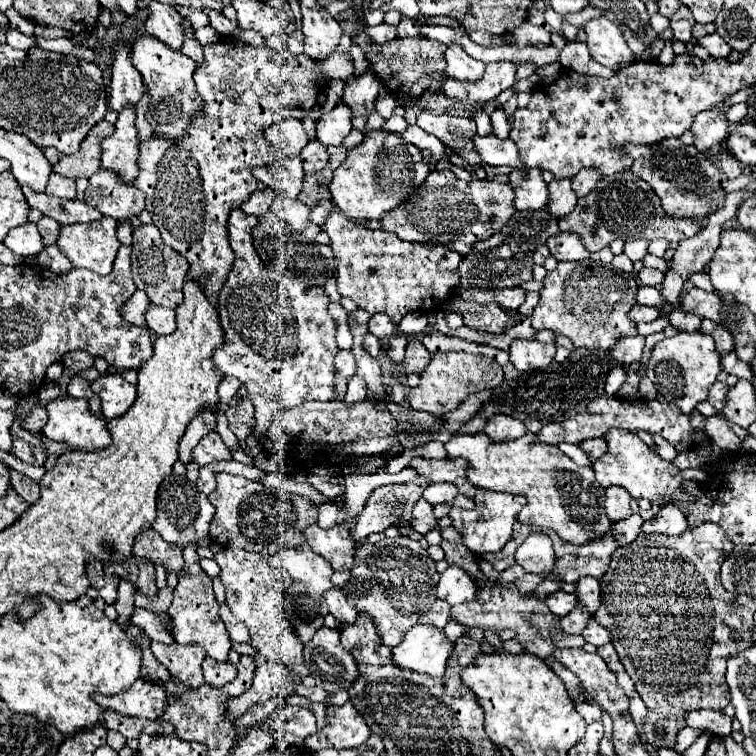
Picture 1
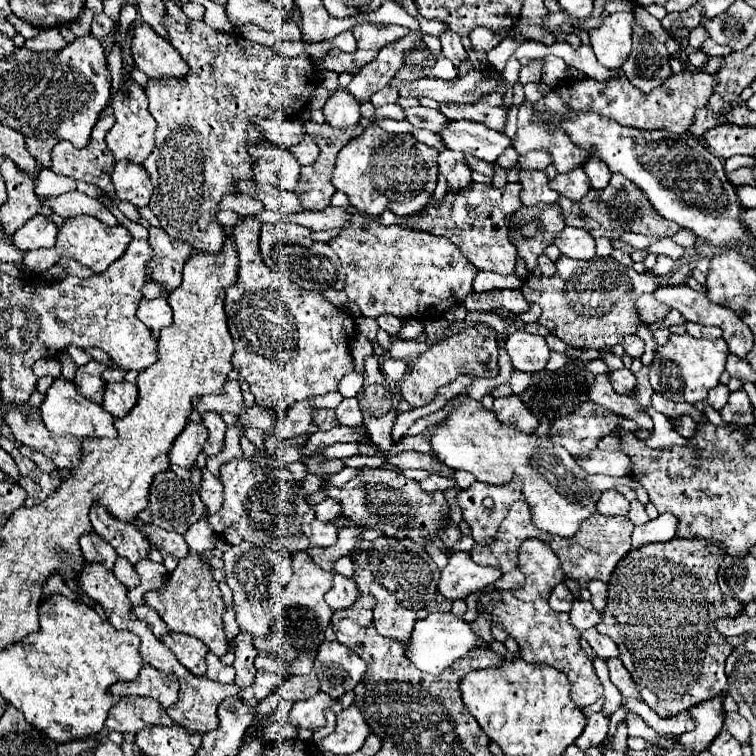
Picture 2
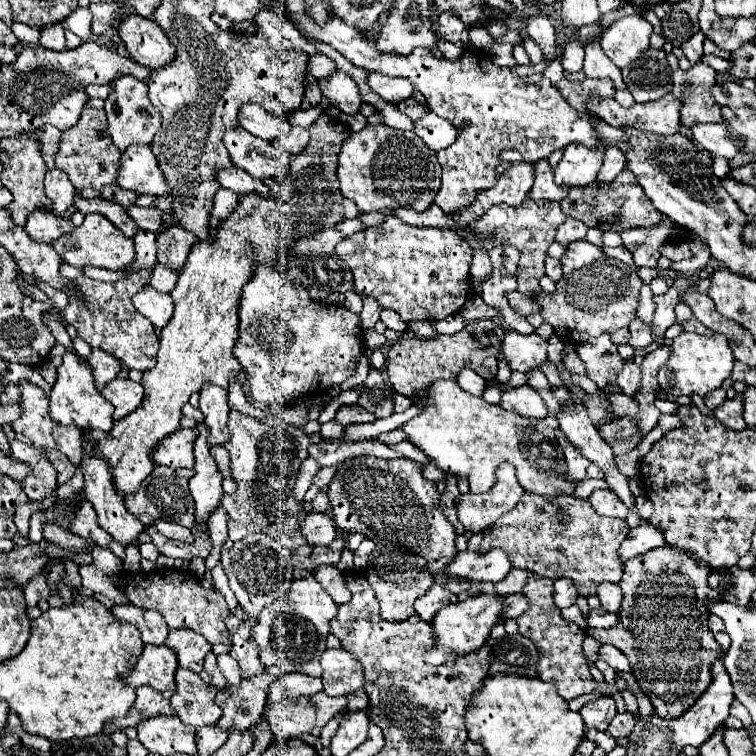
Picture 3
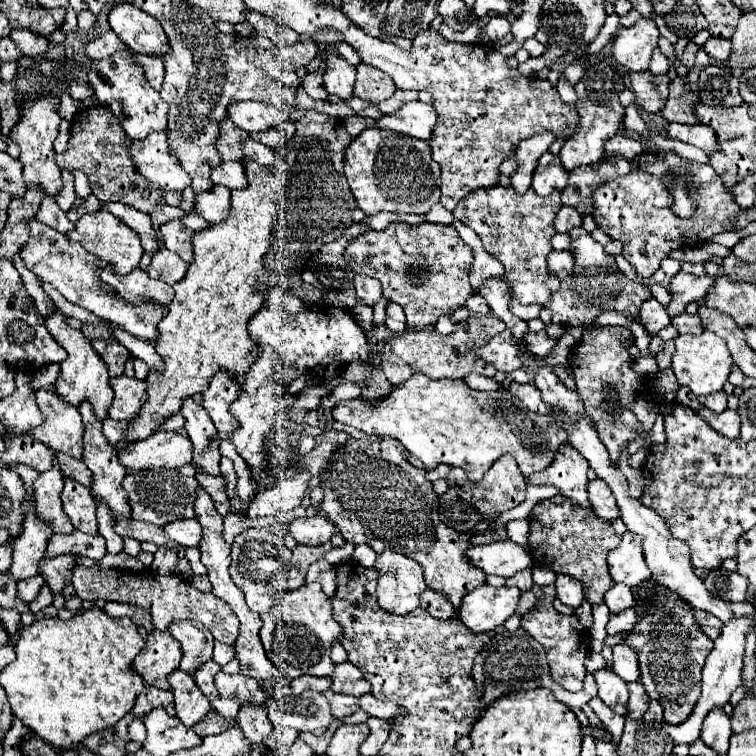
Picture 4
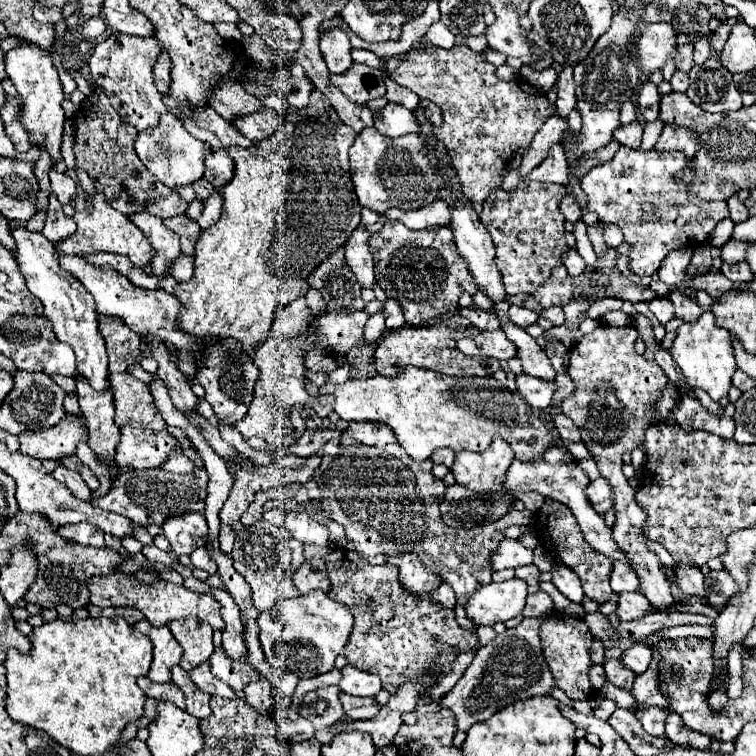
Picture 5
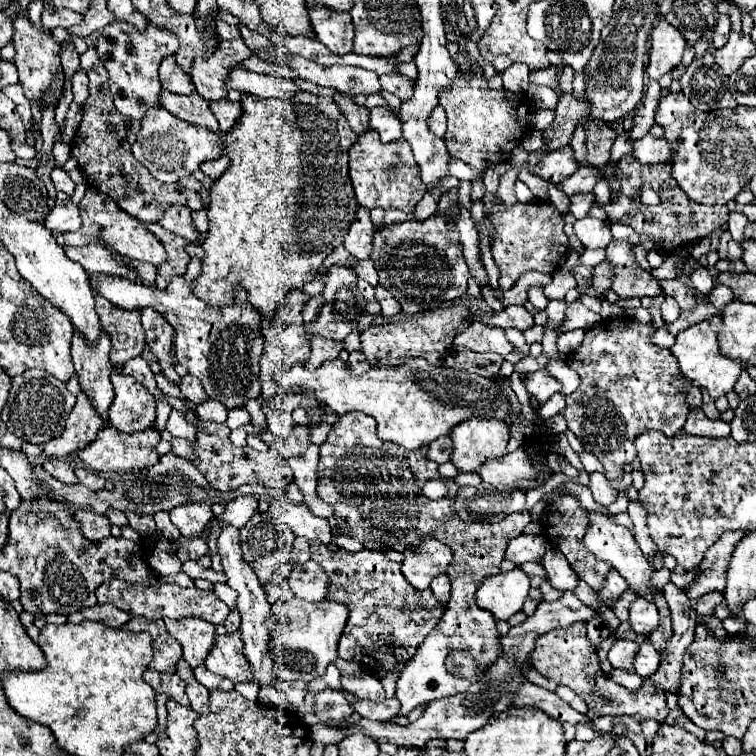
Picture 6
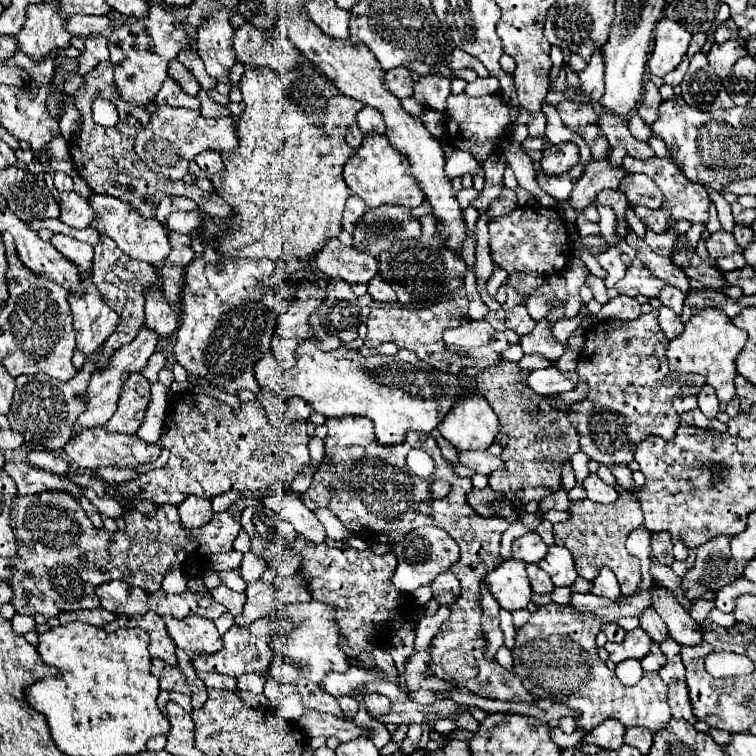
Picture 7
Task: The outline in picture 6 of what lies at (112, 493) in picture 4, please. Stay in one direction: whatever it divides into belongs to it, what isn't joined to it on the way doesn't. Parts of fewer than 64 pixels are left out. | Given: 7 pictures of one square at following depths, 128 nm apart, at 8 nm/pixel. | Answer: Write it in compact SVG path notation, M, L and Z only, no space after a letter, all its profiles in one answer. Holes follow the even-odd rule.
M74 328L72 334L72 362L76 368L76 374L80 378L80 386L86 392L86 396L96 406L98 414L108 422L108 408L112 404L112 366L108 360L110 352L110 336L104 328L100 328L100 334L94 342L90 342L80 330Z

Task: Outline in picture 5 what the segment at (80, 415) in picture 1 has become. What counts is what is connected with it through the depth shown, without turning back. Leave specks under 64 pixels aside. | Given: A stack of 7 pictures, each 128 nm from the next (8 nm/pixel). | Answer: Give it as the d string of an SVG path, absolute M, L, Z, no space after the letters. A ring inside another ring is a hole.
M12 228L12 240L16 242L16 262L26 278L26 286L34 296L38 296L44 304L44 316L52 320L56 338L68 344L76 354L76 372L84 376L94 390L108 388L108 356L104 350L104 336L98 326L98 312L92 296L84 290L80 280L60 268L60 252L52 240L48 240L42 232L32 232L28 228Z

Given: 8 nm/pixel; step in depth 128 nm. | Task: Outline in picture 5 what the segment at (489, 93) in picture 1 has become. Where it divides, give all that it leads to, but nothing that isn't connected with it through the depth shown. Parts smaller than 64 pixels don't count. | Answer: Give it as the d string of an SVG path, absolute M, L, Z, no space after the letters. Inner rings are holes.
M354 62L344 74L330 74L332 86L340 88L342 94L358 104L366 104L372 98L386 94L384 72Z

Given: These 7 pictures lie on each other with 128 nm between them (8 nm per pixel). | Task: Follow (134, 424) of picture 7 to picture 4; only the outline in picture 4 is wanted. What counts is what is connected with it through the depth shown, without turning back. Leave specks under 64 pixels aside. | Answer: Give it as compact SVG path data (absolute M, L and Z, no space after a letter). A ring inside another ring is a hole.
M122 374L112 378L110 384L114 388L114 402L108 410L108 416L112 420L132 422L140 414L144 402L148 400L146 382L138 378L128 378Z

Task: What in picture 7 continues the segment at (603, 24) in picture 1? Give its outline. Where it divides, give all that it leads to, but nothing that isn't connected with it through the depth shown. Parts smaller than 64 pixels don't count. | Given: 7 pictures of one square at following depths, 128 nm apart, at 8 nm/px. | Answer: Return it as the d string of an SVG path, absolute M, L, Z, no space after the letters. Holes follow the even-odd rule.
M662 18L654 30L654 54L648 60L648 68L652 74L664 78L672 72L684 58L690 32L676 20Z

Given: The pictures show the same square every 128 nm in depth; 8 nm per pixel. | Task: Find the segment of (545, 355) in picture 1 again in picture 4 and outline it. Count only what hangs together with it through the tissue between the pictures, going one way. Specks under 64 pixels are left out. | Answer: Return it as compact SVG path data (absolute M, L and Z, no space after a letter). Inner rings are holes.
M508 330L496 334L484 346L472 348L474 356L490 362L496 370L502 370L502 372L512 372L512 370L520 368L518 352L520 352L520 348L516 346L516 342L512 340L512 334Z

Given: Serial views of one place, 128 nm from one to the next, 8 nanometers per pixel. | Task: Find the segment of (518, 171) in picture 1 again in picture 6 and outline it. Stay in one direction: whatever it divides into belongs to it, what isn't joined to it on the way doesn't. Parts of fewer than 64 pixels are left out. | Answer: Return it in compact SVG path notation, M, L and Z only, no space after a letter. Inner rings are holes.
M564 146L564 148L552 150L546 156L542 156L542 160L536 168L536 174L552 184L558 184L562 178L572 176L572 172L576 172L576 168L578 168L578 164L574 160L574 150L570 146Z

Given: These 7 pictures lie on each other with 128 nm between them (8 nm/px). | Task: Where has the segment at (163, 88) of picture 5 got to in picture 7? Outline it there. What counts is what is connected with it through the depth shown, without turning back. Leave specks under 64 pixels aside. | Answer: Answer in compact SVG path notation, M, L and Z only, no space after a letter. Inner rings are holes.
M172 60L170 68L168 68L168 76L172 76L182 88L184 92L188 92L190 96L196 96L200 92L200 84L198 80L192 76L192 72L188 72L188 68L184 68L184 64L180 64L178 60Z

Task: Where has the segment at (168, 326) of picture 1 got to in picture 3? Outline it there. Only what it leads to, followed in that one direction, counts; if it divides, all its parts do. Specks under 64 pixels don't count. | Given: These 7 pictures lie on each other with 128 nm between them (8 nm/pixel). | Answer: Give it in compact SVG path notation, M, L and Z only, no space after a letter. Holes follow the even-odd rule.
M146 284L140 292L132 296L132 304L140 314L144 314L152 322L156 330L168 324L168 320L172 318L172 310L174 310L172 296L154 290L150 284Z

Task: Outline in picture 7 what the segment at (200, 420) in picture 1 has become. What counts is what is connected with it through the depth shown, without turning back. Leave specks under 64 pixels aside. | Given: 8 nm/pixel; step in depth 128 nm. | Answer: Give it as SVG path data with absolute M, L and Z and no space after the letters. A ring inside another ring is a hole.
M102 426L96 428L82 428L78 434L74 434L68 444L62 448L62 456L80 466L80 468L98 468L98 466L122 466L122 468L134 468L144 462L154 462L160 456L158 444L146 444L136 434L118 434L118 432L106 432Z

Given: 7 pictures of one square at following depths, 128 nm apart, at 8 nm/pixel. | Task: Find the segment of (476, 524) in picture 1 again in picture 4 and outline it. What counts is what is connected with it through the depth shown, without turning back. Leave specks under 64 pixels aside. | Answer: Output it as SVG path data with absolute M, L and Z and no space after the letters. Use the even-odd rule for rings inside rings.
M500 456L482 480L466 480L460 498L474 504L484 518L494 518L526 500L526 480L512 456Z

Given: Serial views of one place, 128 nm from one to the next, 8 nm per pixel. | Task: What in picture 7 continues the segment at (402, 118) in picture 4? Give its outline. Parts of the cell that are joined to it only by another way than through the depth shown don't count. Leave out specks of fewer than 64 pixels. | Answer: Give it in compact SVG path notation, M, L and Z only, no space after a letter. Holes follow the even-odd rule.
M364 106L356 116L356 124L362 130L362 134L372 134L372 132L384 134L384 120L380 112L376 112L376 108Z

